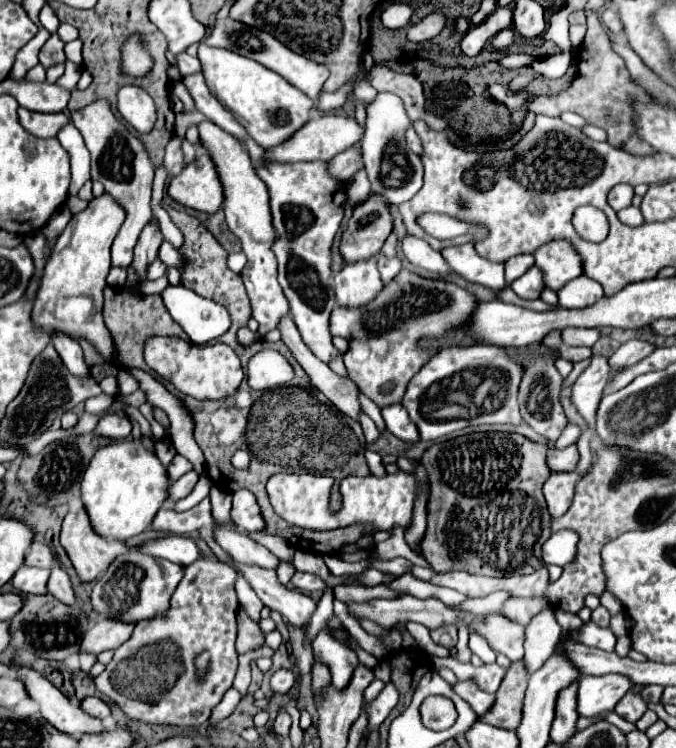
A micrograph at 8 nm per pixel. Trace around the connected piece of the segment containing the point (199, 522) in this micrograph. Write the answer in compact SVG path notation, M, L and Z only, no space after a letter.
M208 497L202 499L196 507L184 513L162 507L154 517L152 529L158 533L176 533L176 535L192 535L194 531L200 531L200 529L214 531L216 521L210 511L210 499Z

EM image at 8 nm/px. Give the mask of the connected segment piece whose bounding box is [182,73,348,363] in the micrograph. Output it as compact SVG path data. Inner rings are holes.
M192 75L182 79L188 87L190 95L196 101L196 109L202 111L212 123L222 127L226 133L240 139L250 159L256 167L258 177L266 183L270 193L270 207L274 217L276 229L276 243L274 253L278 259L278 281L284 289L284 295L290 303L290 313L294 315L294 323L304 339L304 343L312 349L312 353L328 363L332 357L340 355L332 345L330 335L330 313L336 305L330 273L332 273L332 243L344 219L344 205L348 201L346 185L338 181L330 171L326 161L310 161L310 163L274 163L266 161L266 149L256 145L248 131L236 121L236 117L218 103L218 99L208 91L206 81L202 75Z

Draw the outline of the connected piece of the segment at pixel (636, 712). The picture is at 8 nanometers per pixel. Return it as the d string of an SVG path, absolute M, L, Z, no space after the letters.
M628 691L628 695L622 697L622 701L616 705L614 711L620 717L628 719L630 723L636 723L644 715L644 711L646 711L646 703L644 703L644 699L640 695L634 695L632 691Z

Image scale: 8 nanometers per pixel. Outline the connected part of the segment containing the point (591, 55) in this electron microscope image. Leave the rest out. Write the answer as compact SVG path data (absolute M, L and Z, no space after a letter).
M588 13L588 31L586 31L586 39L578 53L578 77L566 91L562 91L558 95L534 97L528 103L528 111L544 113L548 117L558 117L564 111L578 113L578 115L586 117L592 125L606 129L610 145L620 147L634 155L648 155L648 153L652 153L650 145L646 141L642 141L636 133L636 113L632 111L634 95L630 91L640 91L640 101L644 101L644 103L648 101L650 95L632 81L632 77L624 65L624 59L612 49L610 43L612 43L612 39L610 39L606 27L600 23L598 13Z

